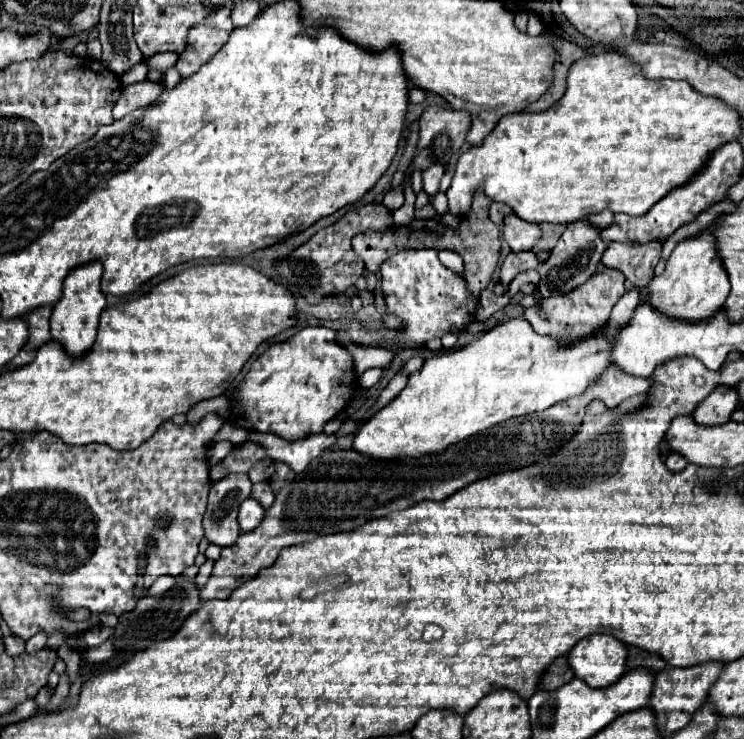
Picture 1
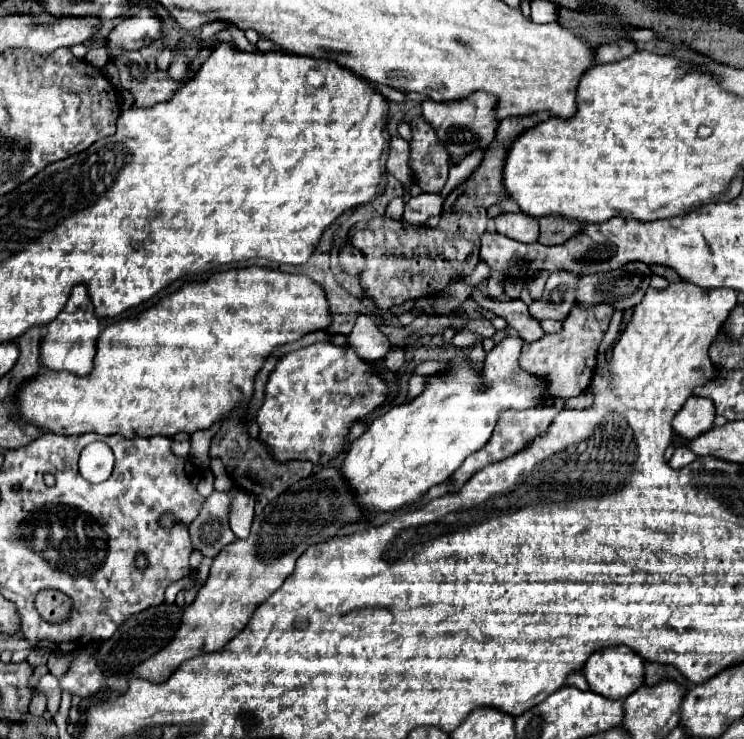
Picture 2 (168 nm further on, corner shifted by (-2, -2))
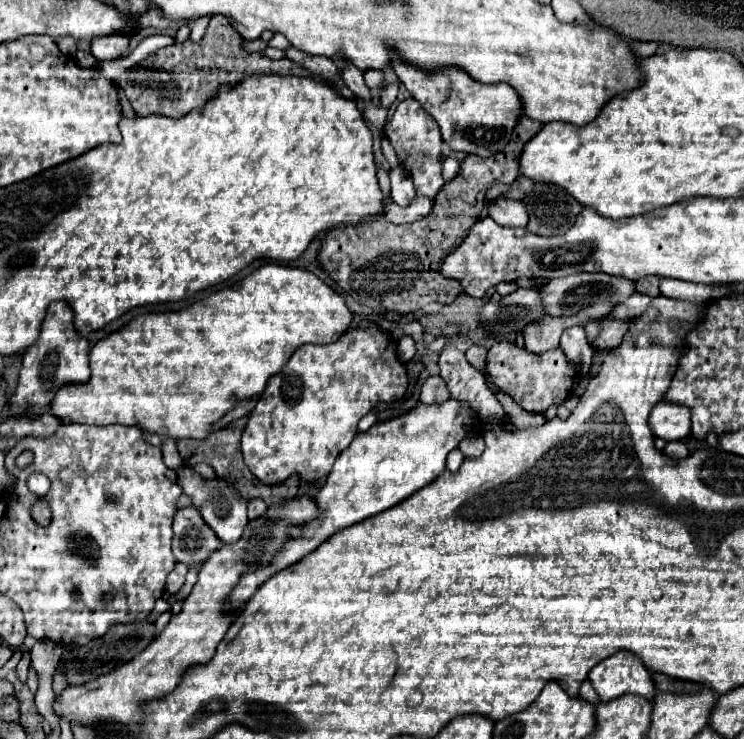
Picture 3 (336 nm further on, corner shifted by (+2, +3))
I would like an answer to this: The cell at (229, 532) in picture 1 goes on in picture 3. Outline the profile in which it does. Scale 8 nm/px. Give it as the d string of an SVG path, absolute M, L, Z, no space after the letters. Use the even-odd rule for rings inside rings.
M195 506L177 510L177 518L173 522L173 554L177 562L187 566L201 564L205 558L223 546L217 534L203 520L201 512Z

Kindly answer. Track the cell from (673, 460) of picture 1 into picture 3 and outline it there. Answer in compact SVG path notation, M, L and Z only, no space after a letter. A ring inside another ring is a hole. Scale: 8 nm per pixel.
M667 442L663 452L667 456L671 456L671 458L685 458L689 454L689 450L687 450L687 446L683 442Z

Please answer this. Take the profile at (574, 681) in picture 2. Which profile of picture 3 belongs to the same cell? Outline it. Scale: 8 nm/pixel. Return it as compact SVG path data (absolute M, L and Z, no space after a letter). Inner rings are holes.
M588 679L582 682L579 690L579 696L588 702L591 702L592 704L598 704L600 702L597 692L595 692Z

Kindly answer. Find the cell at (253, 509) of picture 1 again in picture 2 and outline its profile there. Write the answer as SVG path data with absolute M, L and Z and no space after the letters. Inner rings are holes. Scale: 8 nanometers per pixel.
M239 491L239 495L233 495L233 503L229 509L229 525L237 539L247 539L249 527L253 521L253 505L255 497Z

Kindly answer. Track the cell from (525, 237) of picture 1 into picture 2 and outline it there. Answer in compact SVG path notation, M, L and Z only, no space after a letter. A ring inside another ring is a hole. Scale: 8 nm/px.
M501 213L495 217L495 225L497 233L521 243L535 243L539 237L537 219L525 213Z

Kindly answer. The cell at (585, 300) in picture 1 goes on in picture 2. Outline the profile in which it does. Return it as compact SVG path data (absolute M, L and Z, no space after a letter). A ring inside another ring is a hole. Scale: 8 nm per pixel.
M597 305L591 309L573 307L571 315L563 321L563 331L545 335L543 339L523 345L521 349L521 369L529 371L541 379L545 379L545 391L551 397L577 397L587 391L597 363L597 349L599 343L609 327L609 319L613 315L613 307Z

